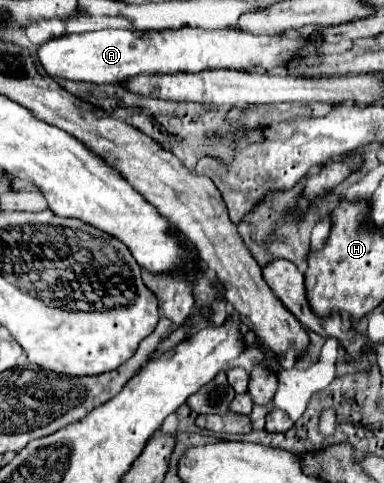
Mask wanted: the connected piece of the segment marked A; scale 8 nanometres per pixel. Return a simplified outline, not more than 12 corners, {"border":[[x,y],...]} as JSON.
{"border":[[238,29],[54,37],[50,77],[286,67],[306,41]]}

